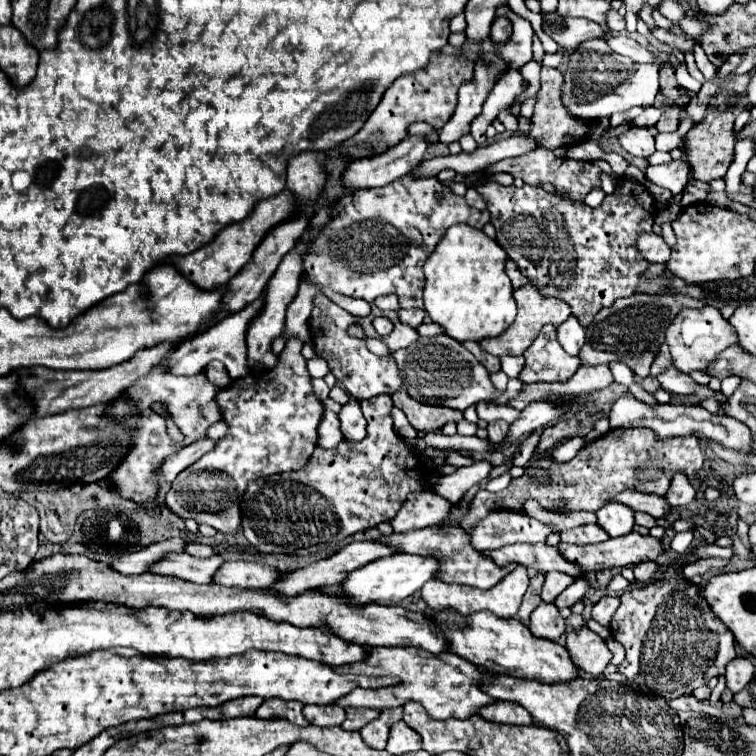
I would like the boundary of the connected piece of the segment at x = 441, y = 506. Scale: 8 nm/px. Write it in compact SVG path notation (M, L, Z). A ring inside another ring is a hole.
M419 490L407 496L401 510L393 518L395 532L439 526L451 512L453 504L435 490Z

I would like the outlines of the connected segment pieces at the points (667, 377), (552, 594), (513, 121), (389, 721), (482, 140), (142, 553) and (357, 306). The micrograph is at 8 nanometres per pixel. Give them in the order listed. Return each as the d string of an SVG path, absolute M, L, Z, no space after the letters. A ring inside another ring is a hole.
M669 364L665 368L665 372L661 372L657 376L659 384L663 390L675 394L675 396L697 396L699 400L703 398L709 398L709 396L717 396L717 398L723 398L721 392L711 392L707 386L703 384L697 384L689 374L683 374L679 372L673 364Z
M547 572L543 592L541 592L543 602L553 602L573 582L575 582L575 576L569 576L565 572Z
M501 110L497 118L503 122L503 126L507 128L507 134L509 134L509 136L517 132L517 118L513 118L513 116L509 114L509 110Z
M393 708L393 710L383 710L381 718L375 718L361 730L361 736L369 748L375 750L385 750L387 738L389 738L389 728L403 718L403 708Z
M479 116L479 118L475 118L475 120L473 120L473 124L471 124L470 134L476 142L479 142L479 144L485 144L487 141L485 128L487 128L487 122L485 122L481 116Z
M171 538L165 542L157 542L151 544L149 548L143 548L139 552L131 552L131 554L123 554L121 558L115 558L113 562L109 562L109 566L113 570L119 570L123 576L131 576L131 574L143 574L149 570L149 566L161 558L161 554L169 554L169 552L183 552L185 542L181 538Z
M323 288L323 293L337 305L357 317L365 317L371 311L371 306L363 299L349 298L345 295L333 292L330 288Z

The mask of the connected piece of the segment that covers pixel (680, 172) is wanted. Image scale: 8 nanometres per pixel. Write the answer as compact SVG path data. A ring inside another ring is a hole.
M671 160L669 164L647 166L645 176L653 184L667 188L673 196L677 196L687 186L687 172L689 172L689 164L685 160Z

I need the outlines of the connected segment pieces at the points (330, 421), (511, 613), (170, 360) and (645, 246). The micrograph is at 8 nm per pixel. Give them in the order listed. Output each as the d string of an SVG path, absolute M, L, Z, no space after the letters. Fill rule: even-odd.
M325 412L323 420L319 424L319 446L323 448L335 448L341 442L341 430L339 420L333 412Z
M515 568L513 572L509 572L501 584L489 588L489 590L479 590L479 588L469 588L469 586L459 586L459 584L445 584L437 578L429 580L423 588L421 588L421 598L425 600L427 608L429 610L435 610L435 612L441 612L441 610L453 610L461 616L469 616L473 612L479 612L479 610L489 610L493 614L497 614L499 618L515 618L517 616L517 610L521 606L521 600L523 600L523 594L529 586L529 576L527 576L527 570L525 568Z
M263 296L249 304L245 310L237 312L237 314L231 314L229 318L221 320L217 326L213 326L211 330L207 330L205 334L197 334L193 338L189 338L187 342L179 344L177 350L173 350L169 356L167 356L167 362L165 362L165 368L171 370L171 374L175 376L195 376L199 374L211 360L221 360L225 364L225 368L229 370L229 376L231 378L245 378L249 376L249 368L245 368L245 356L247 356L247 346L245 346L245 330L249 326L249 322L257 316L257 310L261 310L263 306Z
M641 232L639 240L637 240L637 248L639 252L645 256L647 262L659 262L659 264L665 264L669 262L669 254L671 254L671 248L665 244L665 240L655 234L655 232Z

